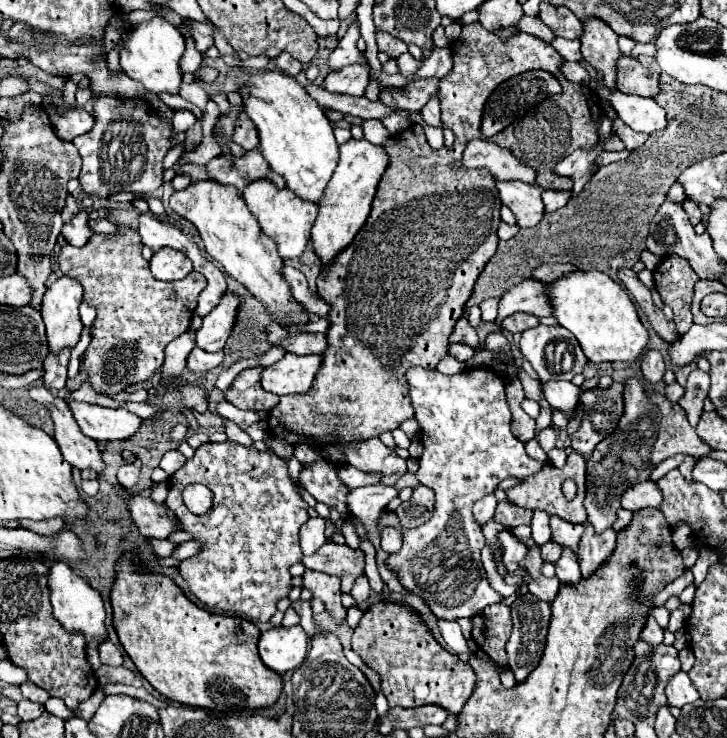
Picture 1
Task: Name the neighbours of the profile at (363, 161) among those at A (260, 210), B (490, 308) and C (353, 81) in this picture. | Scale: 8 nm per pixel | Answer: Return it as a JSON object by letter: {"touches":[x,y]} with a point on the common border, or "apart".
{"A":{"touches":[314,222]},"B":"apart","C":"apart"}

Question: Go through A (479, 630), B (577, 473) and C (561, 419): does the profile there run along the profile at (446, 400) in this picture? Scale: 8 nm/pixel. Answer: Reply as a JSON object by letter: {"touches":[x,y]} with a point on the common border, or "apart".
{"A":{"touches":[484,608]},"B":{"touches":[536,472]},"C":"apart"}

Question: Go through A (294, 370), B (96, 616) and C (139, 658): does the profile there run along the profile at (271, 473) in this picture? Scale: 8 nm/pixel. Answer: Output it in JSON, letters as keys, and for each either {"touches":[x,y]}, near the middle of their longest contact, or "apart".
{"A":"apart","B":"apart","C":{"touches":[242,617]}}

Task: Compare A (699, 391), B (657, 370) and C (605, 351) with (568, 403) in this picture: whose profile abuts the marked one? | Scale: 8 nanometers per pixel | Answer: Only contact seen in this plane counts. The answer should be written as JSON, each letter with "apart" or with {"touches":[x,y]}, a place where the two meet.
{"A":"apart","B":"apart","C":"apart"}

